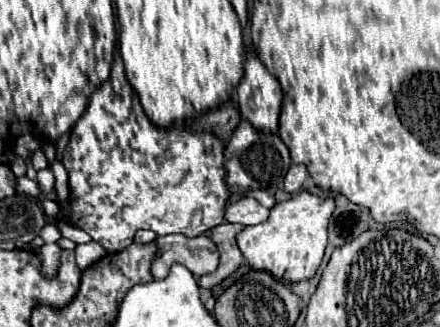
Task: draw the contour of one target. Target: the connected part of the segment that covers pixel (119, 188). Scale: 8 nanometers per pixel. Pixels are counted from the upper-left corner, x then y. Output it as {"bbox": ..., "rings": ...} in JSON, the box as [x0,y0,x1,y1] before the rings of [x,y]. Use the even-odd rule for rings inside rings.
{"bbox":[61,56,229,254],"rings":[[[115,56],[111,64],[109,80],[89,98],[85,114],[73,126],[73,134],[63,150],[61,162],[71,176],[71,224],[83,228],[109,254],[125,250],[133,242],[135,232],[141,228],[153,230],[157,236],[177,232],[185,236],[199,236],[223,224],[223,212],[229,200],[229,186],[223,178],[223,142],[213,134],[191,134],[181,130],[171,130],[171,134],[163,130],[161,136],[161,128],[151,124],[145,116],[133,86],[127,82],[123,60],[119,56]],[[195,216],[199,216],[197,224],[193,224]]]}

